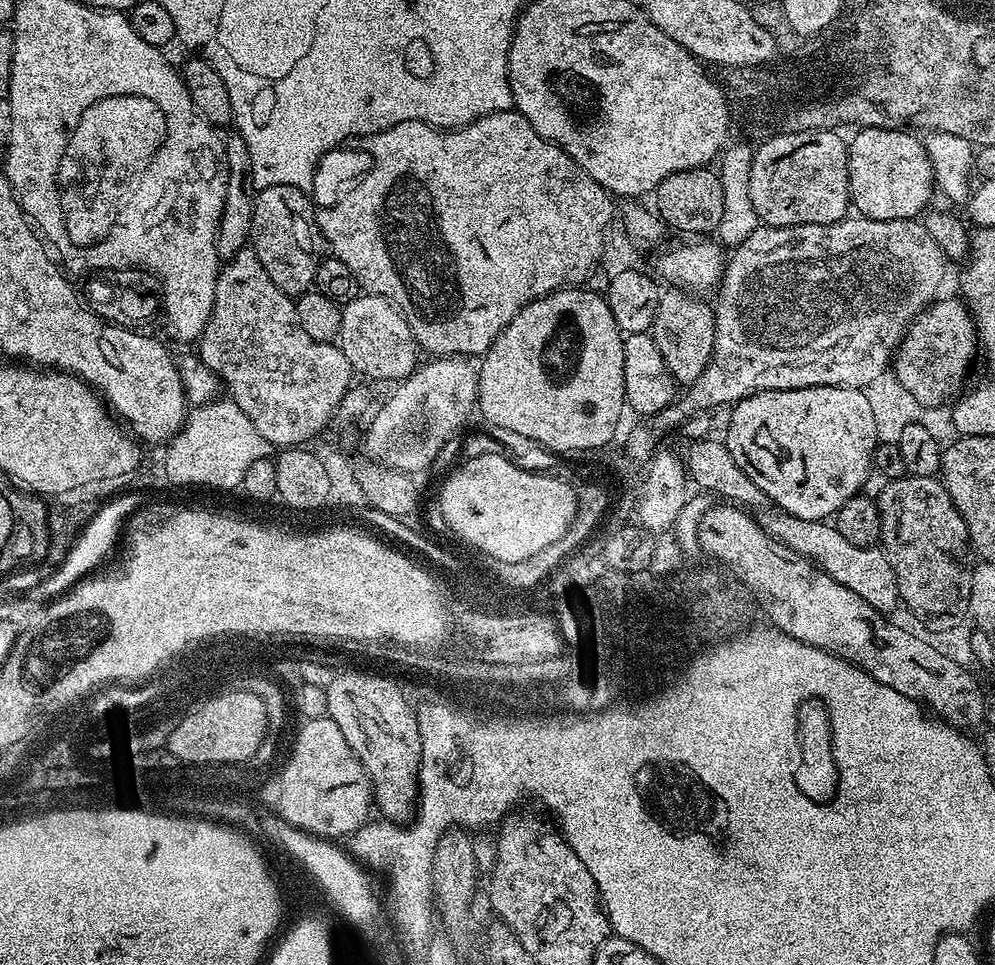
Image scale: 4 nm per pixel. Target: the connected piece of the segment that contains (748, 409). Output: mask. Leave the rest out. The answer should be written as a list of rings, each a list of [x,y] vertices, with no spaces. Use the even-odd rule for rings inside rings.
[[[814,386],[813,388],[795,388],[794,390],[756,392],[745,400],[737,400],[731,412],[732,417],[728,420],[728,436],[726,435],[726,443],[730,454],[734,458],[734,462],[738,462],[741,470],[748,475],[750,482],[754,482],[754,486],[758,486],[758,490],[762,490],[768,495],[769,501],[781,513],[788,513],[800,519],[821,521],[824,519],[826,512],[832,512],[832,508],[837,508],[840,501],[845,501],[851,495],[859,493],[865,487],[865,484],[868,483],[864,478],[864,468],[868,468],[872,456],[877,455],[878,437],[875,424],[876,413],[874,410],[870,410],[869,403],[866,402],[866,397],[861,392],[861,389],[839,388],[838,386]]]

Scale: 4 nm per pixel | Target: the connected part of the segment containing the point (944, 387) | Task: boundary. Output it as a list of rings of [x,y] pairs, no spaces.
[[[961,299],[933,301],[909,325],[897,348],[892,370],[925,409],[953,401],[961,395],[970,366],[978,356],[978,337],[971,312]]]

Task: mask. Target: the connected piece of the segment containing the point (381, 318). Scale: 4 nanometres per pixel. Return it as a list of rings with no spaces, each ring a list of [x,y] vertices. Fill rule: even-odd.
[[[361,294],[341,307],[341,330],[338,347],[346,354],[353,373],[372,380],[399,382],[412,375],[418,367],[418,345],[406,318],[393,304],[381,296]]]

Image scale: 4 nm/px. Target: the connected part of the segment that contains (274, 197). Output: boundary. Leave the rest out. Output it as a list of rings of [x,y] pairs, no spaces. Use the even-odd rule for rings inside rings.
[[[266,186],[253,195],[254,218],[252,219],[252,235],[250,247],[254,254],[258,254],[258,262],[266,269],[266,274],[274,281],[274,286],[282,290],[287,296],[297,298],[309,291],[316,283],[316,271],[322,256],[316,251],[322,248],[322,237],[316,227],[313,209],[308,209],[309,193],[303,188],[294,186]]]

